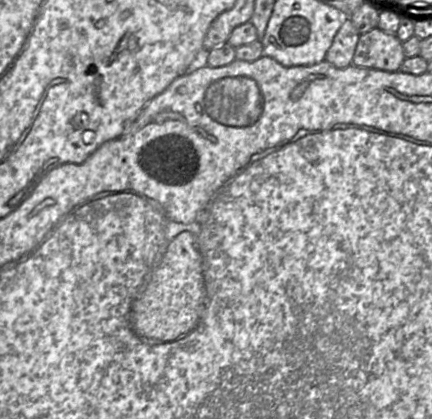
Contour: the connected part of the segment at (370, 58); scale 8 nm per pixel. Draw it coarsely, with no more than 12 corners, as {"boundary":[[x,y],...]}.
{"boundary":[[396,34],[360,35],[352,63],[395,72],[404,59]]}

